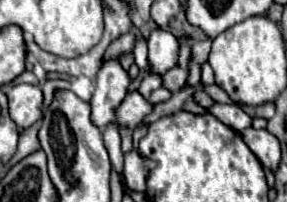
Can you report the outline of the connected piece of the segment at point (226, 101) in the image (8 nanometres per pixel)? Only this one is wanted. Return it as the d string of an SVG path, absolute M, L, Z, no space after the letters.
M205 85L205 91L211 95L213 101L223 103L223 105L233 105L233 99L229 99L229 95L225 95L225 91L221 91L221 87L217 87L217 85Z

